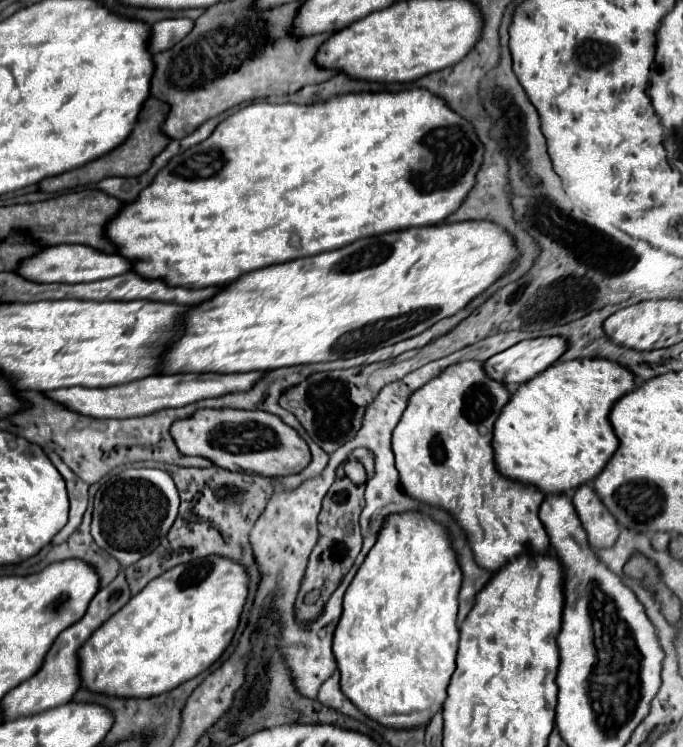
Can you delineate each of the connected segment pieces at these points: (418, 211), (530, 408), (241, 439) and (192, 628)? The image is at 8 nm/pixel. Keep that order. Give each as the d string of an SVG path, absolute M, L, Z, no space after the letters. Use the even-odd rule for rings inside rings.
M402 90L396 94L390 92L362 92L362 94L344 94L334 96L326 102L318 102L312 106L300 106L300 104L252 104L236 114L222 120L216 130L200 144L184 150L182 154L174 156L152 180L150 186L146 186L134 202L124 204L120 214L116 214L114 220L110 220L104 228L106 238L114 246L118 246L118 254L130 260L132 272L140 274L142 278L164 278L168 286L184 286L184 288L206 288L206 286L224 286L226 282L242 276L244 272L266 268L272 264L282 264L288 260L314 256L320 252L342 248L354 240L368 238L368 236L380 236L384 232L398 232L414 226L428 226L438 224L442 218L450 216L458 206L462 204L462 198L470 192L470 186L474 186L474 178L478 172L478 166L482 164L484 146L478 140L474 126L466 122L456 112L446 110L438 98L430 98L426 90ZM298 236L300 246L292 246L290 238Z
M602 358L554 362L554 366L546 368L542 374L524 382L502 408L502 414L494 424L492 442L498 470L508 478L530 482L548 494L562 494L594 480L618 448L618 438L608 422L608 414L616 400L634 390L634 386L636 376L628 368L618 366L618 362Z
M200 408L190 418L180 418L170 426L170 434L184 456L202 456L214 466L230 472L246 472L258 476L290 476L298 474L310 464L308 444L294 428L284 424L278 416L262 410L236 408Z
M208 556L186 564L180 564L162 576L146 584L138 596L110 616L78 650L78 670L82 688L96 694L108 694L116 698L152 698L156 694L174 690L182 682L208 670L230 644L248 594L248 578L240 564L222 558Z

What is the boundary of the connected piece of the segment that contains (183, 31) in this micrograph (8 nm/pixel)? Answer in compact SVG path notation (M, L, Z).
M176 18L176 20L162 20L150 26L150 40L148 40L148 52L158 54L164 50L170 50L176 42L180 42L190 30L194 22L188 18Z

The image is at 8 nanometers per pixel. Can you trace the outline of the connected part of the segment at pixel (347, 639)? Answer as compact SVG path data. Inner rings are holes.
M418 510L390 514L354 582L344 596L344 612L334 632L334 654L342 674L344 694L370 718L384 726L418 726L446 700L446 688L456 668L458 592L462 570L448 530Z

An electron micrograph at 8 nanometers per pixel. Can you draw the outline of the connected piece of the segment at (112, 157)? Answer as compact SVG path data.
M148 98L144 102L140 114L138 114L138 122L136 122L134 130L130 132L130 136L118 148L114 148L112 152L108 152L108 154L104 154L104 156L100 156L100 158L96 158L96 160L92 160L92 162L76 168L76 170L70 170L70 172L64 172L60 176L42 180L38 184L38 190L42 190L42 192L60 192L60 190L76 188L76 186L96 184L96 182L100 182L102 178L108 178L108 176L128 178L128 176L140 176L140 174L144 174L150 168L154 156L158 156L166 148L166 144L170 142L170 138L160 132L160 124L164 122L166 114L168 114L168 104L164 104L164 102L160 102L156 98Z

